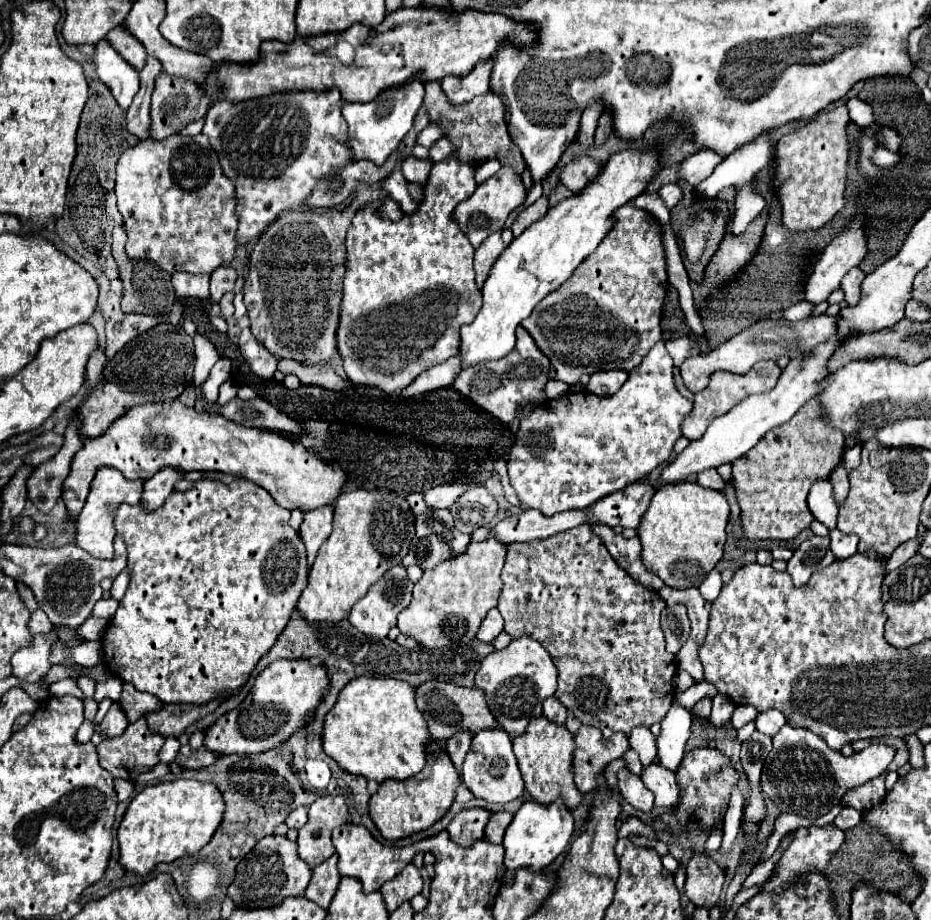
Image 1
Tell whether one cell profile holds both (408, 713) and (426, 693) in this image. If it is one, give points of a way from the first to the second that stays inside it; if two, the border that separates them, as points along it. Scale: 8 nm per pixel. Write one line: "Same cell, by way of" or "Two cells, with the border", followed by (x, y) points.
Two cells, with the border (416, 687), (416, 703), (419, 707), (419, 710), (423, 712), (425, 718), (427, 719), (427, 724), (431, 736), (444, 743)

